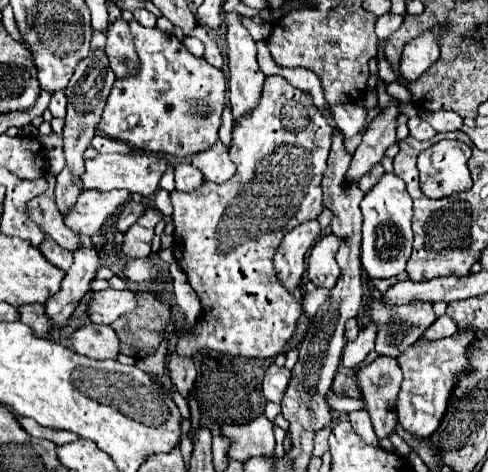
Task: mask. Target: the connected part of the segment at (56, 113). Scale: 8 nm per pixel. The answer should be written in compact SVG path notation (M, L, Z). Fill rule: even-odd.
M56 92L52 96L52 102L50 102L48 110L52 112L54 118L64 118L64 114L66 114L66 96L62 92Z

